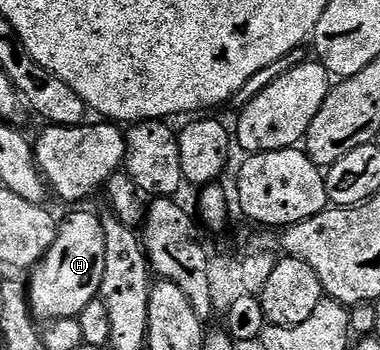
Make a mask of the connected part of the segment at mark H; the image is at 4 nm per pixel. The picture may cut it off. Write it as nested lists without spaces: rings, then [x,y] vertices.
[[[80,211],[72,214],[64,223],[63,221],[57,228],[54,245],[44,255],[43,261],[38,263],[31,272],[32,279],[28,281],[28,303],[32,306],[32,314],[37,320],[40,321],[51,321],[53,319],[74,319],[85,314],[97,302],[99,298],[102,281],[104,281],[104,273],[106,271],[106,243],[104,237],[104,229],[102,225],[101,216],[99,214],[94,215],[88,211]]]

